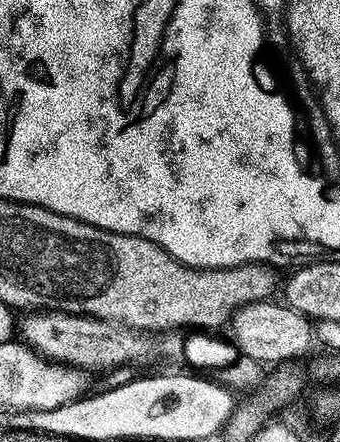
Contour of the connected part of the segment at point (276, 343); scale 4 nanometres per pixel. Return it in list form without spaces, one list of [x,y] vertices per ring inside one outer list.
[[[263,301],[244,305],[239,311],[234,312],[228,324],[228,330],[234,334],[233,346],[241,354],[252,357],[263,365],[297,360],[309,349],[310,342],[313,344],[316,339],[315,328],[307,316],[287,307],[285,302],[274,302]]]

